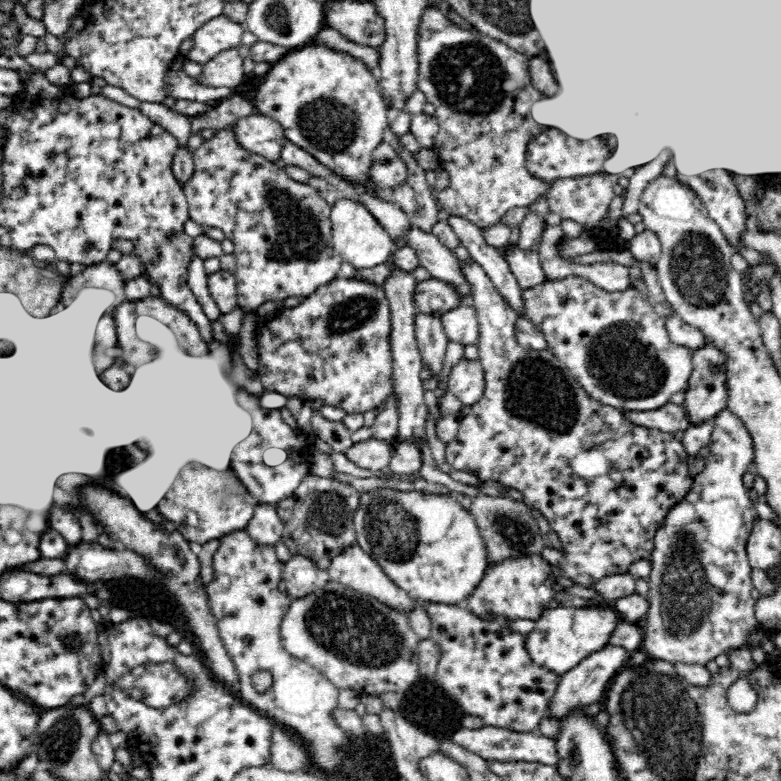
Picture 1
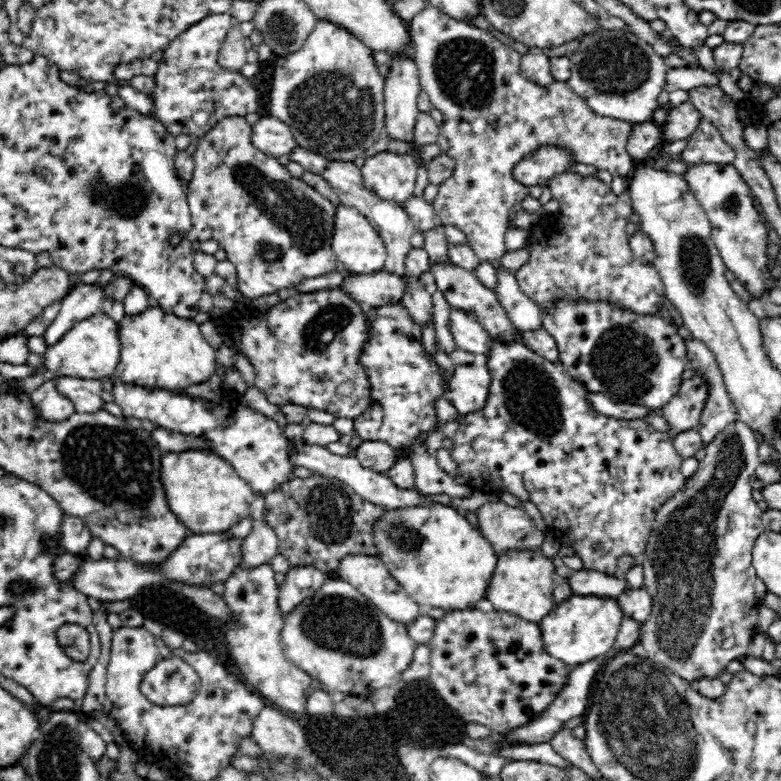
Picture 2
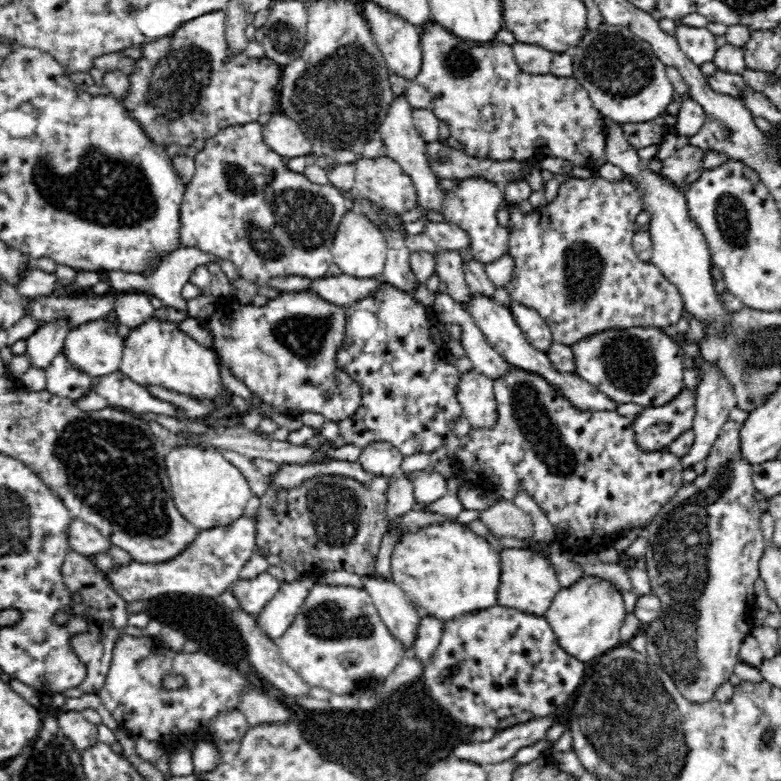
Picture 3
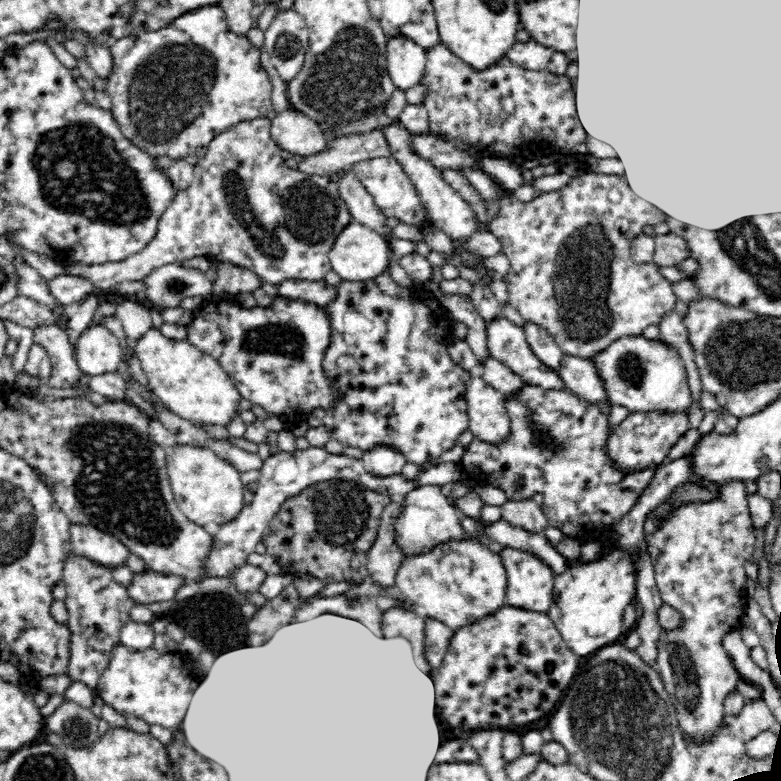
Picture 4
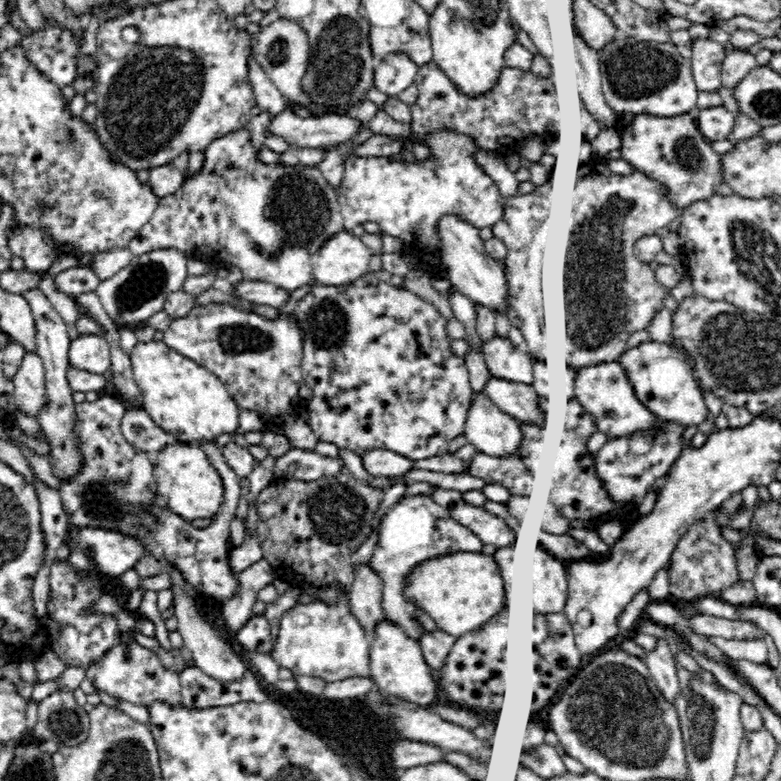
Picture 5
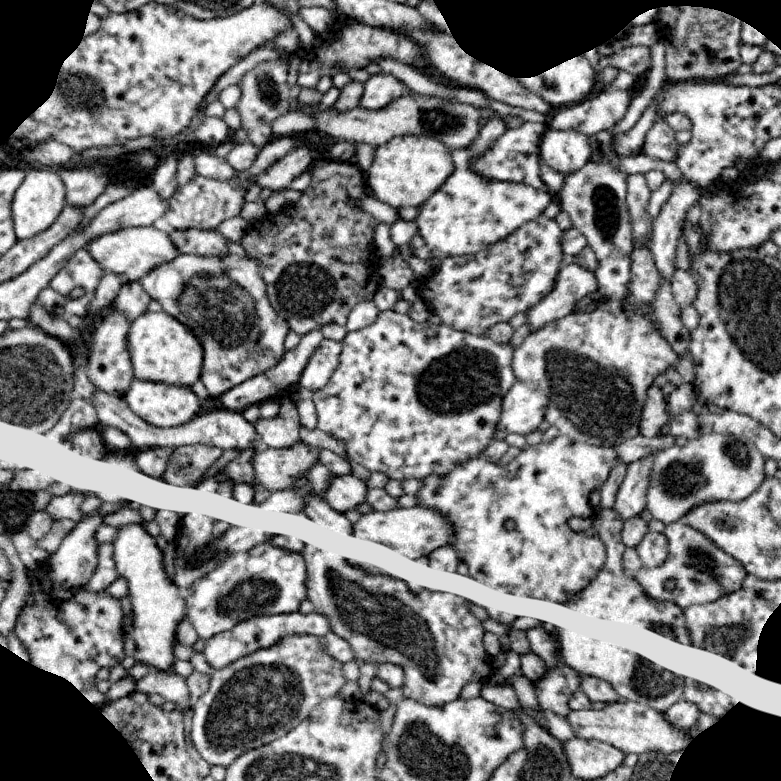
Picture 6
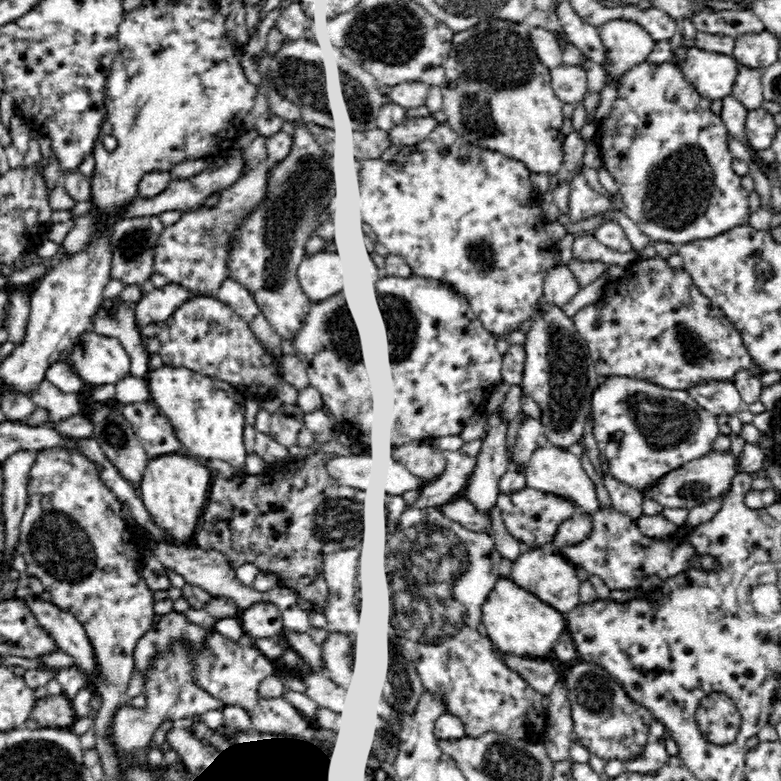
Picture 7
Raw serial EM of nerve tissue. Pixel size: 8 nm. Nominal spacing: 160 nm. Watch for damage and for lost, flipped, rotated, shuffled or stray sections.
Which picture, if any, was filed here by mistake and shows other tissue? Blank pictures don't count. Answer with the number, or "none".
none

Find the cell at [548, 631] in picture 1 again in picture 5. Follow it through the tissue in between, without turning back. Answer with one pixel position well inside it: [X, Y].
[704, 478]

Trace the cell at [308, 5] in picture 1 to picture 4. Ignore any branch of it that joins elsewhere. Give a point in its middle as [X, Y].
[287, 38]

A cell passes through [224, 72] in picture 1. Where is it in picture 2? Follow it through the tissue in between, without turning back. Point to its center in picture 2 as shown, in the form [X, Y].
[233, 56]

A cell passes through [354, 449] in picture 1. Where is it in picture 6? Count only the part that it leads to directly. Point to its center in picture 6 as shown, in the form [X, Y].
[317, 372]

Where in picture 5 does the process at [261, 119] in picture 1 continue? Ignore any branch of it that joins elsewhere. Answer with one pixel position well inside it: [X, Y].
[318, 131]

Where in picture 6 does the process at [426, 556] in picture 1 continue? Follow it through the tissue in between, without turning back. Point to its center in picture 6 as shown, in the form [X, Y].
[162, 349]

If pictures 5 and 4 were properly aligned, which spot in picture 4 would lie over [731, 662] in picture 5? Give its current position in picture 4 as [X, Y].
[719, 661]

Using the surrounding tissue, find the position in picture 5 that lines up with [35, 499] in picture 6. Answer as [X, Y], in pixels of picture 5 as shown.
[664, 645]

